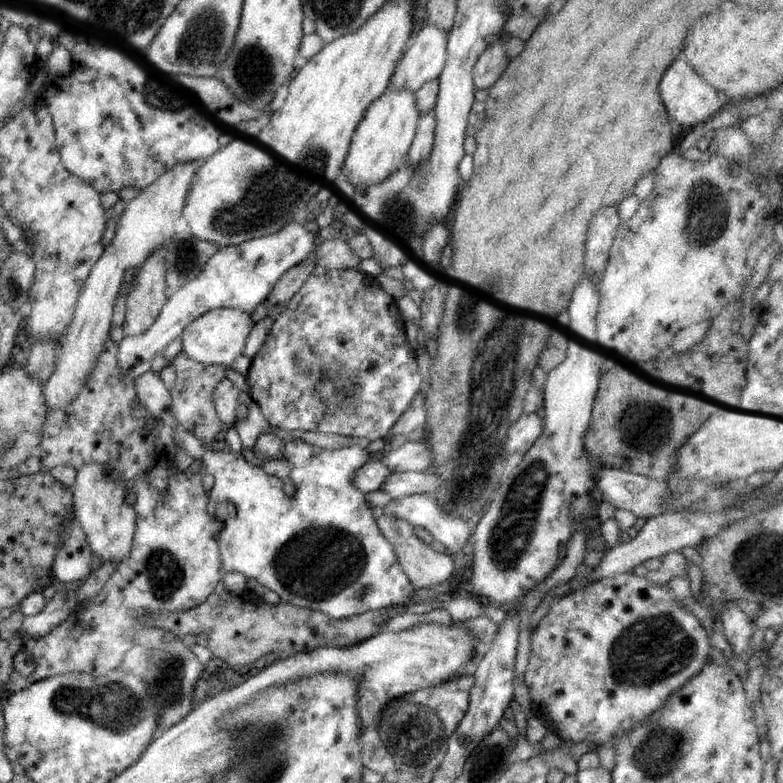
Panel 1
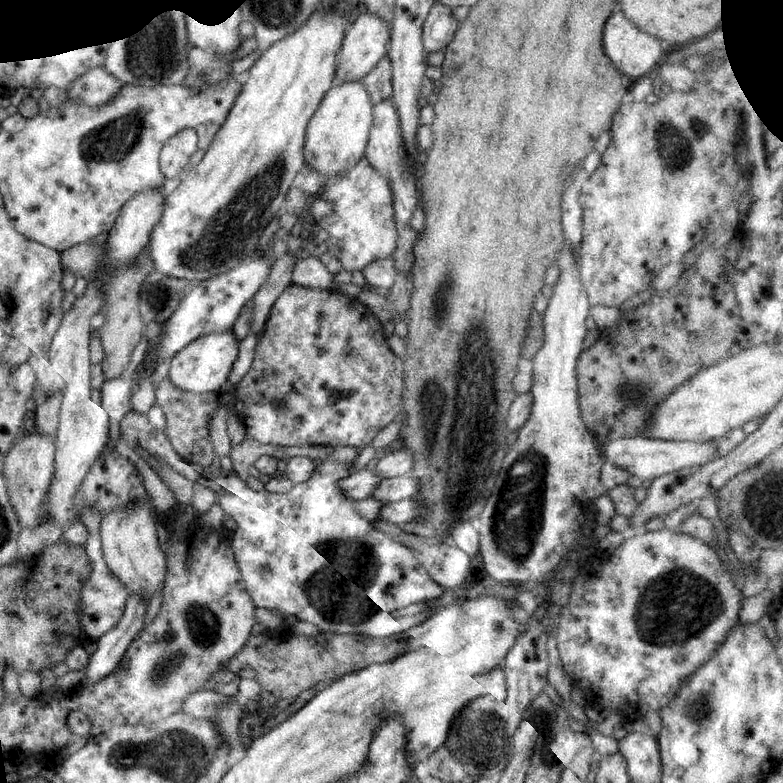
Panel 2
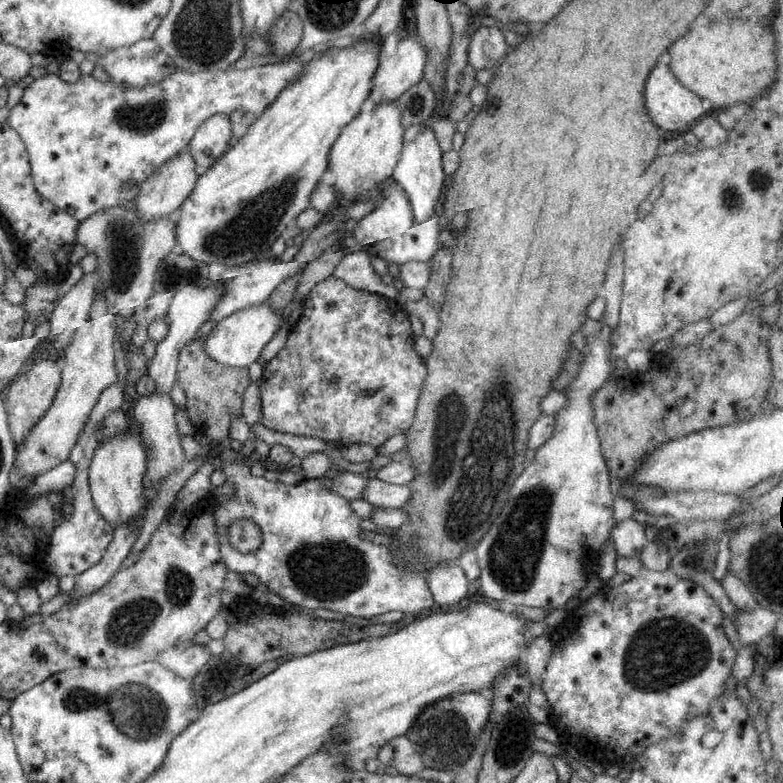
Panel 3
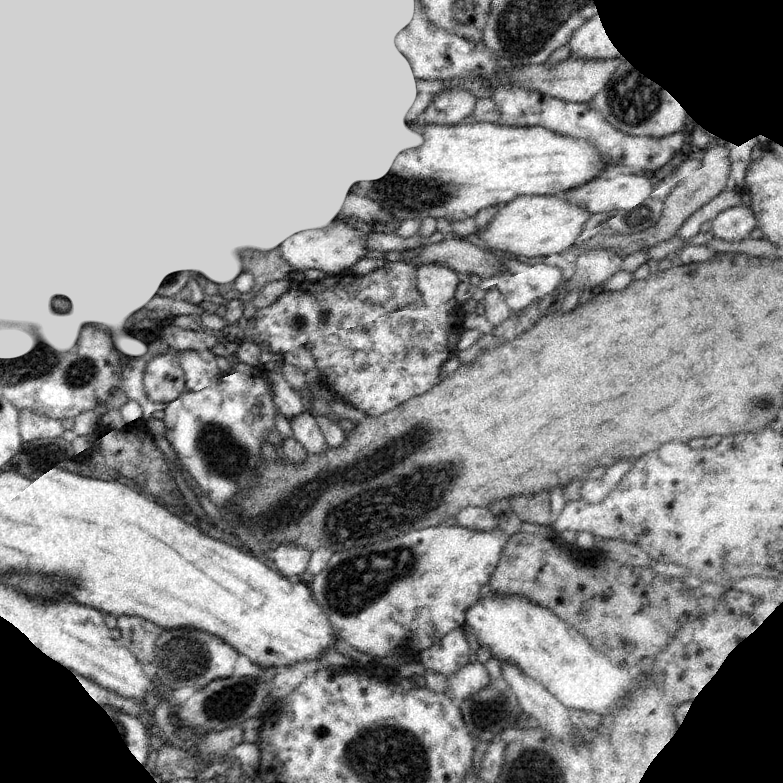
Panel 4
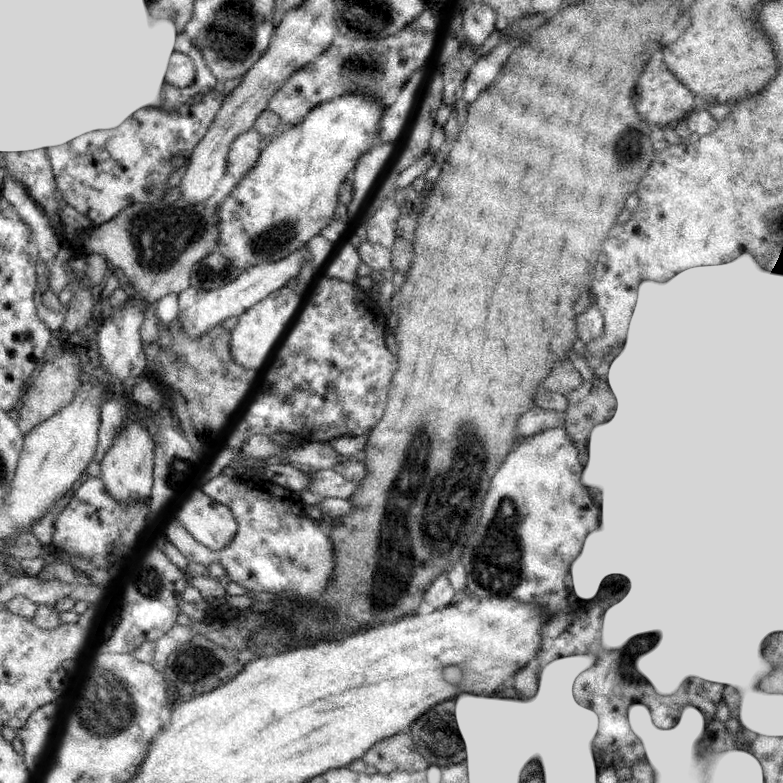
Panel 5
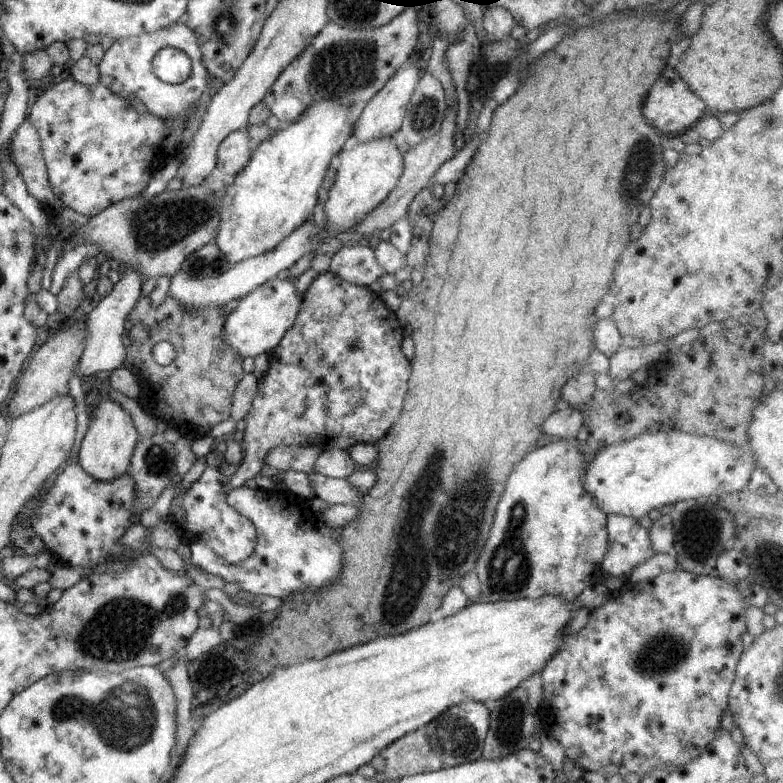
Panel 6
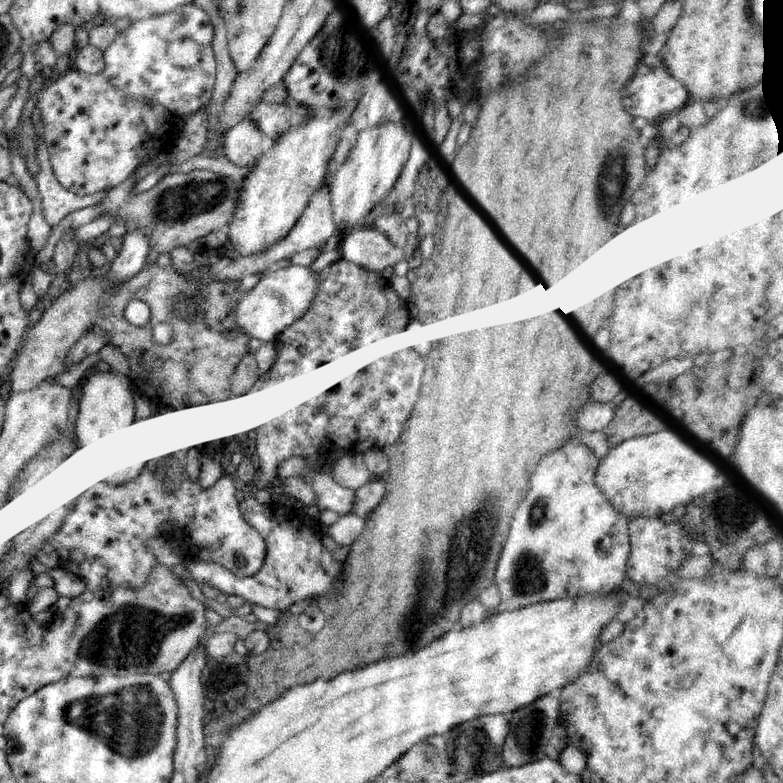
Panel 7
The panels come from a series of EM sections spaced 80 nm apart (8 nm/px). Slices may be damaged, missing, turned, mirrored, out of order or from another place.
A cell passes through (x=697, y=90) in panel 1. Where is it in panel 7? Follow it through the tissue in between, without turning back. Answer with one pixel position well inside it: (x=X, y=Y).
(x=652, y=92)

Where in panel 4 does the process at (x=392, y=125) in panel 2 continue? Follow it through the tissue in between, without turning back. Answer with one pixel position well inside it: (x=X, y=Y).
(x=594, y=267)

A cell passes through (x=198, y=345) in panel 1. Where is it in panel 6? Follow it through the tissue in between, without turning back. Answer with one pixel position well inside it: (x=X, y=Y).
(x=252, y=329)

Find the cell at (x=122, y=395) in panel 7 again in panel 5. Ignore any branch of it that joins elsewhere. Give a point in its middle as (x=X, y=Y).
(x=127, y=473)

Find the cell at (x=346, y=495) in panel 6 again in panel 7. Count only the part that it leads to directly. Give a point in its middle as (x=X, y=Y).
(x=328, y=495)

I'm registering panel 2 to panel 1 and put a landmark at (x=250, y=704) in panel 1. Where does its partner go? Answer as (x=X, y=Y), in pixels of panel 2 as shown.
(x=305, y=735)

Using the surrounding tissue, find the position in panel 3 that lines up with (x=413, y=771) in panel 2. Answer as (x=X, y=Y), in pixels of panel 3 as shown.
(x=361, y=758)

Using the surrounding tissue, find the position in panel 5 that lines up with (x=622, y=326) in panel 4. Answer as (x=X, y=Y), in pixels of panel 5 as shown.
(x=478, y=182)

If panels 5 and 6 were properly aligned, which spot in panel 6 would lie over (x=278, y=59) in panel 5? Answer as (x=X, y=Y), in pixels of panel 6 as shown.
(x=267, y=53)

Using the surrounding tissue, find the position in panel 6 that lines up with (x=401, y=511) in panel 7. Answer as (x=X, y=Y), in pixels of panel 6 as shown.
(x=388, y=503)

